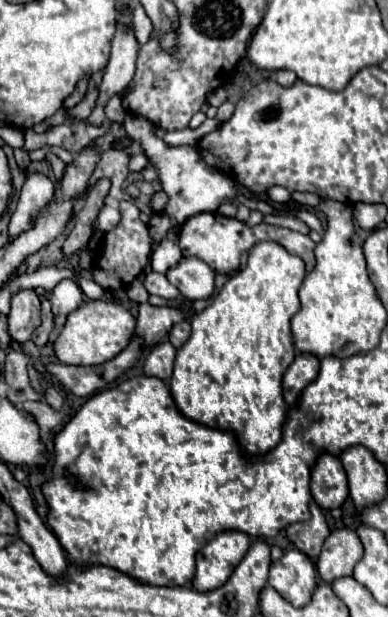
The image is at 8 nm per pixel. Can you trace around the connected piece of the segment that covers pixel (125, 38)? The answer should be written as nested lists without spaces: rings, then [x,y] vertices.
[[[121,26],[113,38],[111,58],[103,70],[103,78],[99,84],[99,98],[95,102],[93,112],[89,114],[87,122],[103,122],[105,120],[105,104],[117,96],[121,90],[129,86],[135,74],[135,60],[137,60],[137,40],[133,32],[123,32]]]

